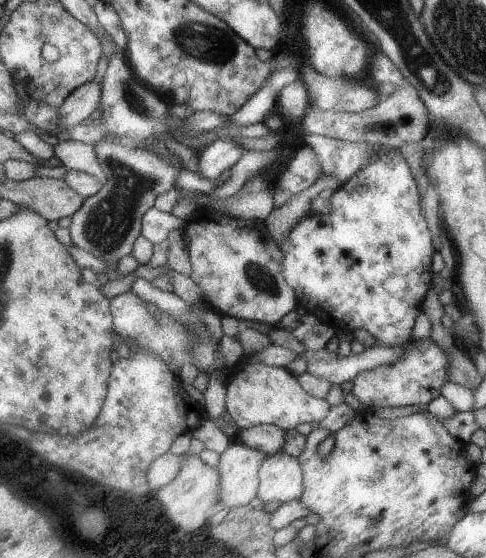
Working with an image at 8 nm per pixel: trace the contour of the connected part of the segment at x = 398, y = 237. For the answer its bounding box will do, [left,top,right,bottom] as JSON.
[280,147,437,347]

